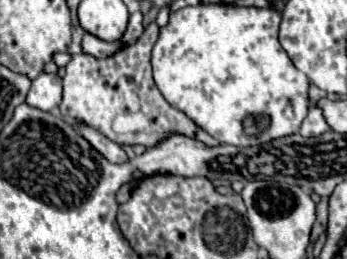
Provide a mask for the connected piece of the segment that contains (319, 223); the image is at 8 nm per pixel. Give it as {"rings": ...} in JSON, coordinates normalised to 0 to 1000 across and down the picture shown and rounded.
{"rings":[[[928,764],[916,788],[916,842],[905,857],[899,911],[922,911],[928,896],[939,896],[939,880],[945,880],[945,772]]]}

